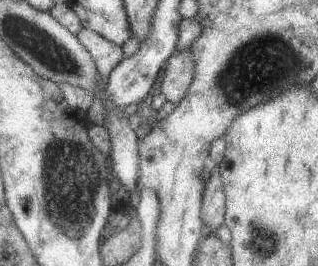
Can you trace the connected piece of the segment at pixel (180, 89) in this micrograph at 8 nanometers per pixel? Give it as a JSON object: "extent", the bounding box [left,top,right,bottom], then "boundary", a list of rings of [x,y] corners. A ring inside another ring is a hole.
{"extent":[160,43,194,105],"boundary":[[[191,43],[181,50],[174,50],[166,60],[160,79],[160,91],[166,101],[176,105],[185,95],[194,75]]]}

